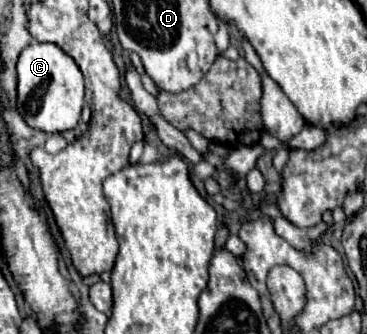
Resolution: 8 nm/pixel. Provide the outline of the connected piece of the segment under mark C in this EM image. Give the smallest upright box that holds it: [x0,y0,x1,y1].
[17,41,85,133]

